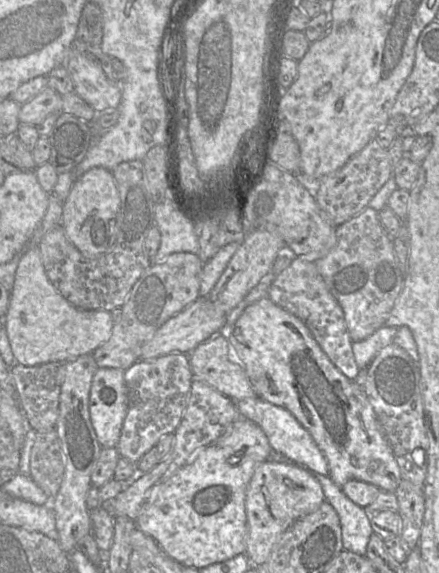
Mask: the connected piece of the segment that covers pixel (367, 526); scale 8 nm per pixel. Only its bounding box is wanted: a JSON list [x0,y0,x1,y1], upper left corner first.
[314,474,373,555]

